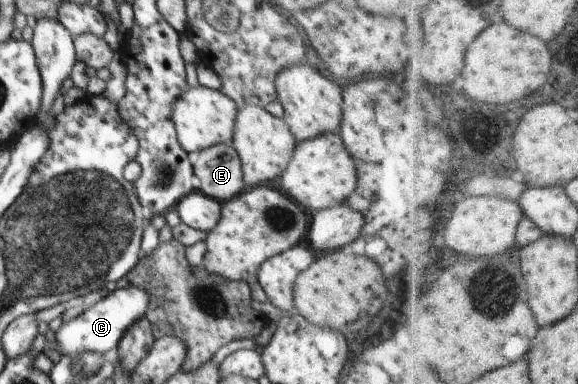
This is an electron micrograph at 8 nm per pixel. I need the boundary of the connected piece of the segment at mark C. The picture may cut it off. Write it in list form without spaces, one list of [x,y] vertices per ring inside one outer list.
[[[130,286],[119,288],[117,292],[103,297],[96,304],[86,309],[68,323],[63,323],[54,334],[56,339],[56,351],[66,355],[70,361],[75,360],[84,351],[106,353],[110,349],[118,347],[124,333],[146,315],[150,303],[150,295],[140,287]]]

